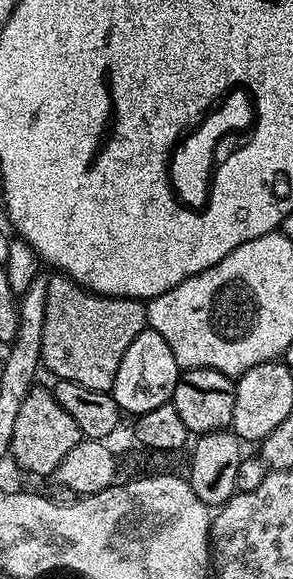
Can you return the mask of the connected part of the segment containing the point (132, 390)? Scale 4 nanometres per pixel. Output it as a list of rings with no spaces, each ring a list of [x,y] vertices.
[[[144,331],[136,334],[132,346],[124,350],[124,358],[120,358],[120,370],[116,370],[116,382],[114,383],[113,397],[123,413],[137,418],[148,410],[156,410],[156,406],[164,406],[171,403],[176,390],[176,382],[180,375],[180,369],[172,350],[168,350],[168,342],[160,338],[160,334],[152,331]]]

